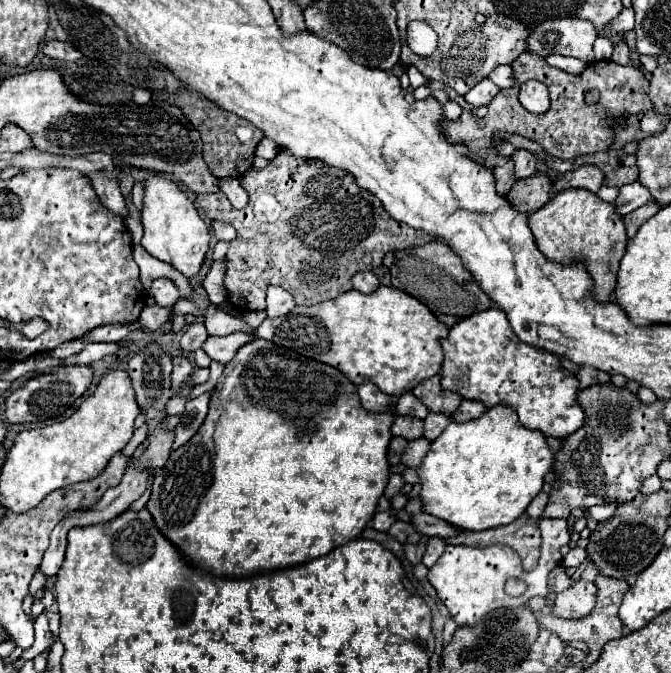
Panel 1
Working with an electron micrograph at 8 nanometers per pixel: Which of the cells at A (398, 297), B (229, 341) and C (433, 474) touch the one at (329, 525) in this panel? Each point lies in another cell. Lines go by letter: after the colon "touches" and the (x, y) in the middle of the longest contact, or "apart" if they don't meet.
A: touches (309, 357)
B: touches (238, 350)
C: apart

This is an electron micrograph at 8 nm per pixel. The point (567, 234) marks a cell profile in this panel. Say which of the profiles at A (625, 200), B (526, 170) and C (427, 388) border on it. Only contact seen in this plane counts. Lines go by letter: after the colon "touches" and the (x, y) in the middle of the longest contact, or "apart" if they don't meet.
A: touches (617, 211)
B: apart
C: apart

